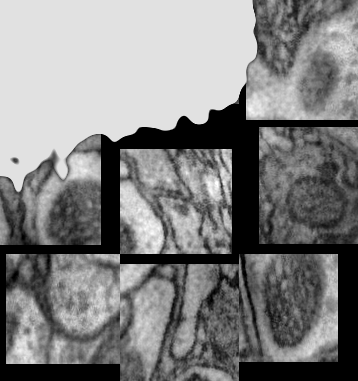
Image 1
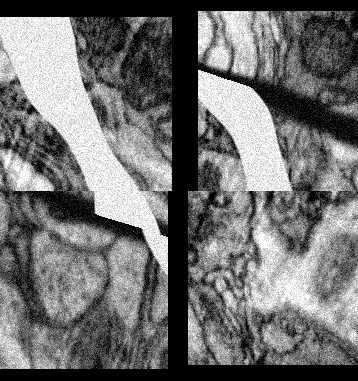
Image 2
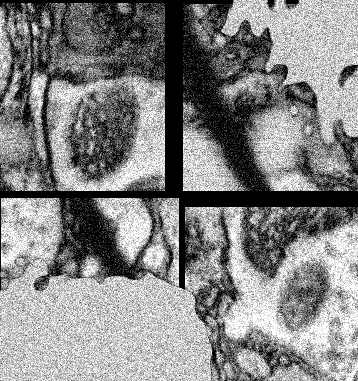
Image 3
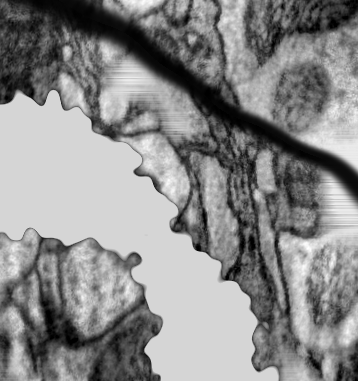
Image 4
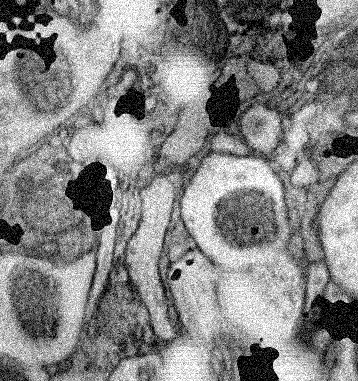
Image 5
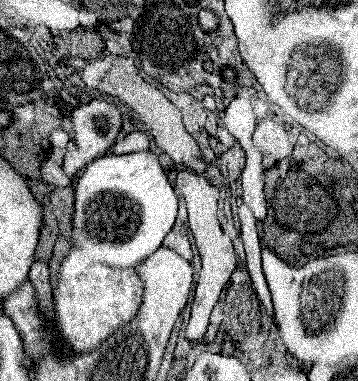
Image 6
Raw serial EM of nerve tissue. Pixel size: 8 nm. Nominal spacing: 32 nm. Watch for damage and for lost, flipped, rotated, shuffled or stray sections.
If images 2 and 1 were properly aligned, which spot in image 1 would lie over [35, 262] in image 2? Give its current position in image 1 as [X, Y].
[55, 277]

